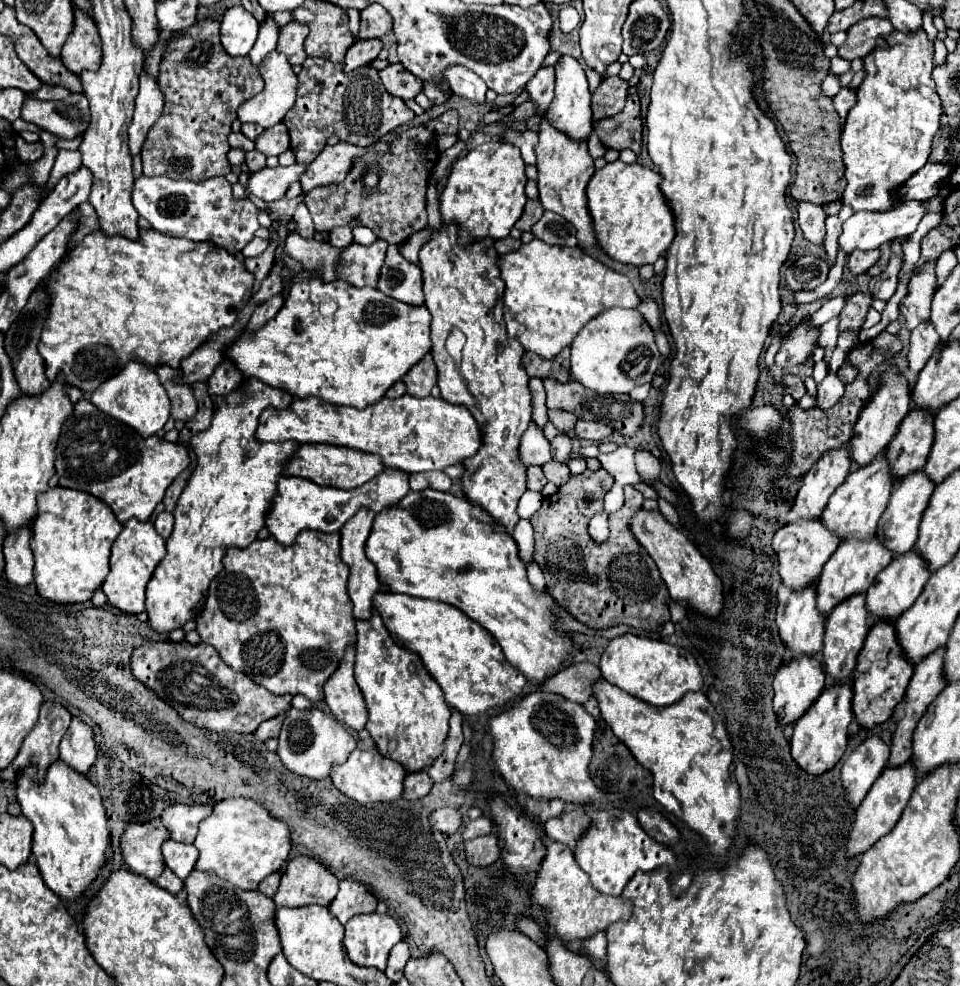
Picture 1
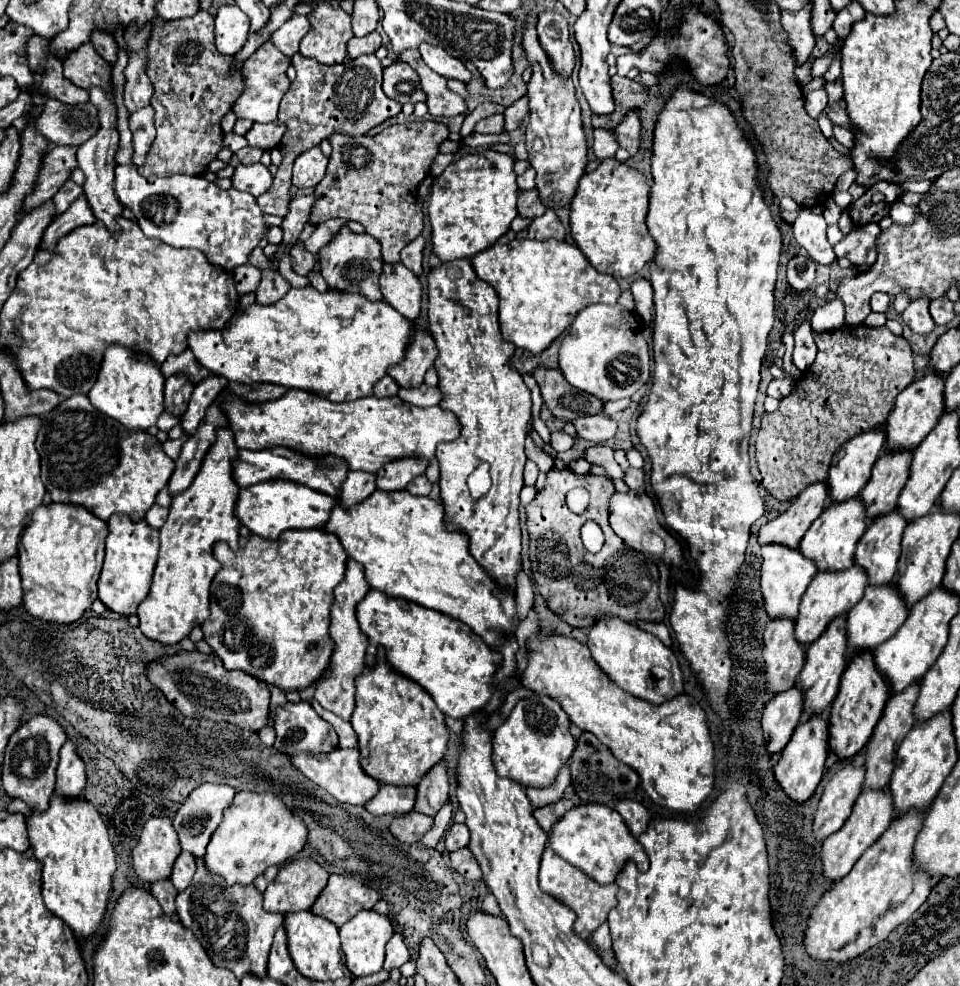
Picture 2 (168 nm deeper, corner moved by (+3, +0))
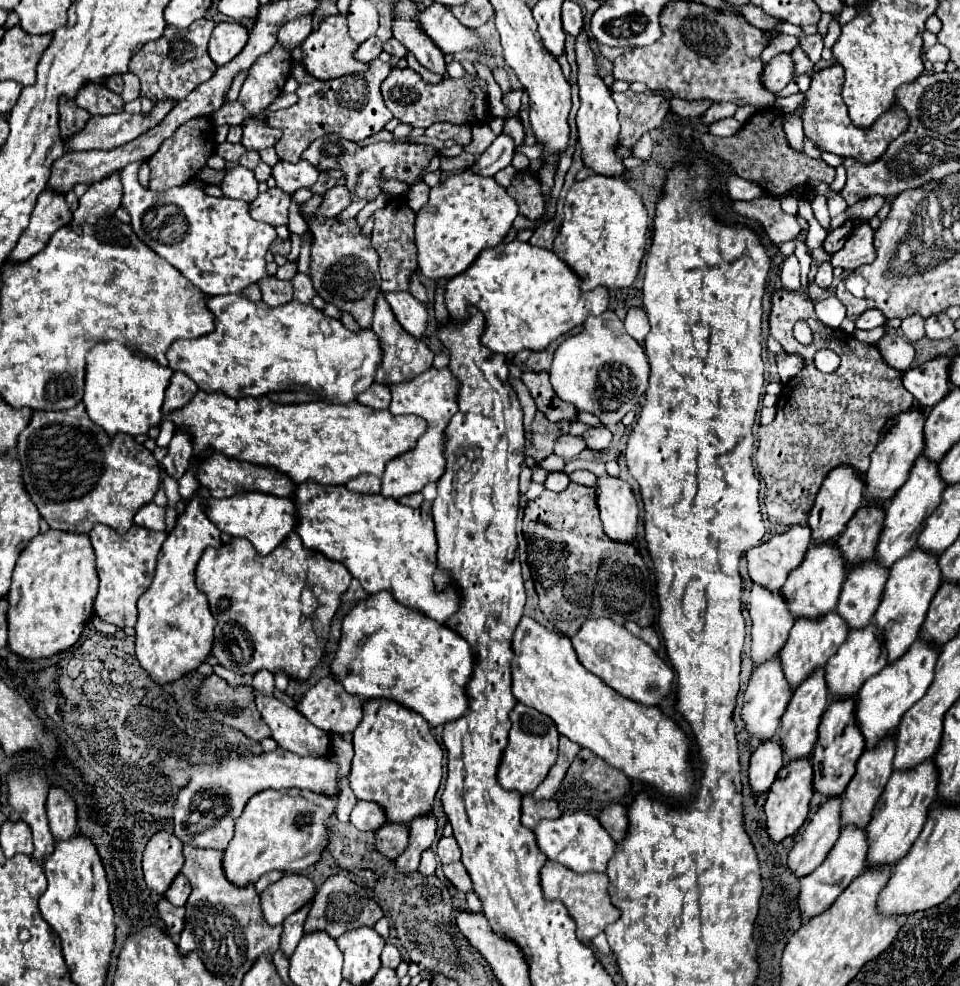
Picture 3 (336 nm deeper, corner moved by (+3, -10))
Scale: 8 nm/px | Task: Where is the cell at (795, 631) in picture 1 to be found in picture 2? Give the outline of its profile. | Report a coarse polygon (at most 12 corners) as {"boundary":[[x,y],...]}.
{"boundary":[[794,619],[764,629],[766,687],[772,695],[798,681],[806,645]]}

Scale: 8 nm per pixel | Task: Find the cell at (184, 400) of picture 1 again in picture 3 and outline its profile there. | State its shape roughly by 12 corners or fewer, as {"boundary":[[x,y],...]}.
{"boundary":[[174,373],[162,411],[184,407],[198,387],[188,375]]}

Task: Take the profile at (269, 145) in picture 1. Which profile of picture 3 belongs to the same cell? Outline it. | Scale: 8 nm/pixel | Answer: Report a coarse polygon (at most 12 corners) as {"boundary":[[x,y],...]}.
{"boundary":[[266,121],[242,123],[242,145],[262,151],[274,147],[282,131]]}

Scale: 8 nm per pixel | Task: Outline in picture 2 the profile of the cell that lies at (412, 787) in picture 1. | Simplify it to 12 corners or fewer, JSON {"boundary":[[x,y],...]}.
{"boundary":[[382,785],[366,803],[372,815],[404,815],[416,803],[416,787]]}

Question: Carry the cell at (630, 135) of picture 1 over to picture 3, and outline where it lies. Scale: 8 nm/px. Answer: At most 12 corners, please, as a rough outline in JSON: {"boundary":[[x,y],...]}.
{"boundary":[[650,133],[642,135],[632,155],[646,161],[652,153]]}

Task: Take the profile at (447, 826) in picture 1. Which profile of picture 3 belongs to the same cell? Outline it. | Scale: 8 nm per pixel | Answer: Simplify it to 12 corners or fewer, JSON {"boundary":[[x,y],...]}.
{"boundary":[[386,823],[374,847],[394,861],[408,845],[408,827]]}

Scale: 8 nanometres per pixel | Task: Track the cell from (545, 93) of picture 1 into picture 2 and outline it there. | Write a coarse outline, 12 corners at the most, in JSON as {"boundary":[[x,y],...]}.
{"boundary":[[524,95],[506,107],[506,133],[520,127],[530,111]]}

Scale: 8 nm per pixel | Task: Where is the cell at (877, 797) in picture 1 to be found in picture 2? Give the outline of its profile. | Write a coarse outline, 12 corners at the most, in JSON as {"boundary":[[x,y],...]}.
{"boundary":[[864,789],[822,845],[824,875],[842,879],[894,821],[890,789]]}

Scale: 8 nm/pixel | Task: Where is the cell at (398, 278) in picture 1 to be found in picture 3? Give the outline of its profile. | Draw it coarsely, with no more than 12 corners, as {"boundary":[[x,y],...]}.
{"boundary":[[388,293],[398,323],[412,337],[422,337],[426,307],[410,293]]}

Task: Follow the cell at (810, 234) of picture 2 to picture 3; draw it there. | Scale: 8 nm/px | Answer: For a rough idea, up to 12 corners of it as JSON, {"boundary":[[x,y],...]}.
{"boundary":[[832,265],[818,267],[814,283],[822,289],[832,285]]}

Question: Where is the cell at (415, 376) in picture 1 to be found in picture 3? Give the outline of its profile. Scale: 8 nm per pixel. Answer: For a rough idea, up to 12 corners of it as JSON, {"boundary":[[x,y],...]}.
{"boundary":[[384,293],[370,329],[378,335],[382,385],[432,367],[434,353],[402,329]]}

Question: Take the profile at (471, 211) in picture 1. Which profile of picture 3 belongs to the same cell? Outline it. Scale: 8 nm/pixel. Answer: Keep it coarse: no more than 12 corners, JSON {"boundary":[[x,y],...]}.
{"boundary":[[460,171],[416,213],[418,269],[464,273],[518,215],[492,177]]}

